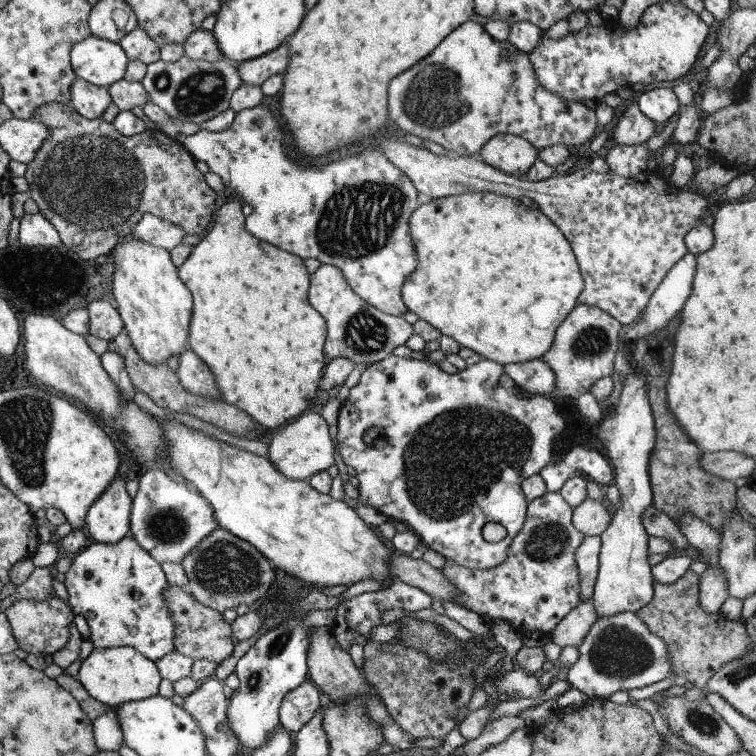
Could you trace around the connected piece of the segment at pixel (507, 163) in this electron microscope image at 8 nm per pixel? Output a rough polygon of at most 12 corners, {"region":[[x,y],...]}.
{"region":[[499,133],[478,157],[518,177],[535,162],[524,138]]}

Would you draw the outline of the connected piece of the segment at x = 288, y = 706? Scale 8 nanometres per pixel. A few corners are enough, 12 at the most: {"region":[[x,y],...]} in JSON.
{"region":[[311,680],[289,690],[278,721],[294,735],[321,705]]}

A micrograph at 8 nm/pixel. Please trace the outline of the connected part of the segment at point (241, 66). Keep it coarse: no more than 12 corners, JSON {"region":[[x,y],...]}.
{"region":[[284,44],[235,66],[240,84],[261,86],[283,74],[289,61]]}

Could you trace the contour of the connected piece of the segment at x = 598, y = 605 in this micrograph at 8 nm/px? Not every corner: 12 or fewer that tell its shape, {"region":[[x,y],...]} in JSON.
{"region":[[645,378],[597,430],[619,508],[599,536],[597,618],[637,612],[655,581],[641,514],[655,442]]}

